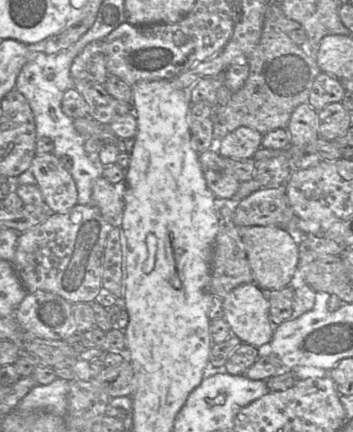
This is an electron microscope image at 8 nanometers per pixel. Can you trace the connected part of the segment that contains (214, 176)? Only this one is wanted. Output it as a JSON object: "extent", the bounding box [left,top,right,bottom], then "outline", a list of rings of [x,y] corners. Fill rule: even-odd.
{"extent":[198,150,240,199],"outline":[[[206,150],[198,155],[207,187],[217,199],[231,199],[237,193],[240,181],[227,160],[219,152]]]}

